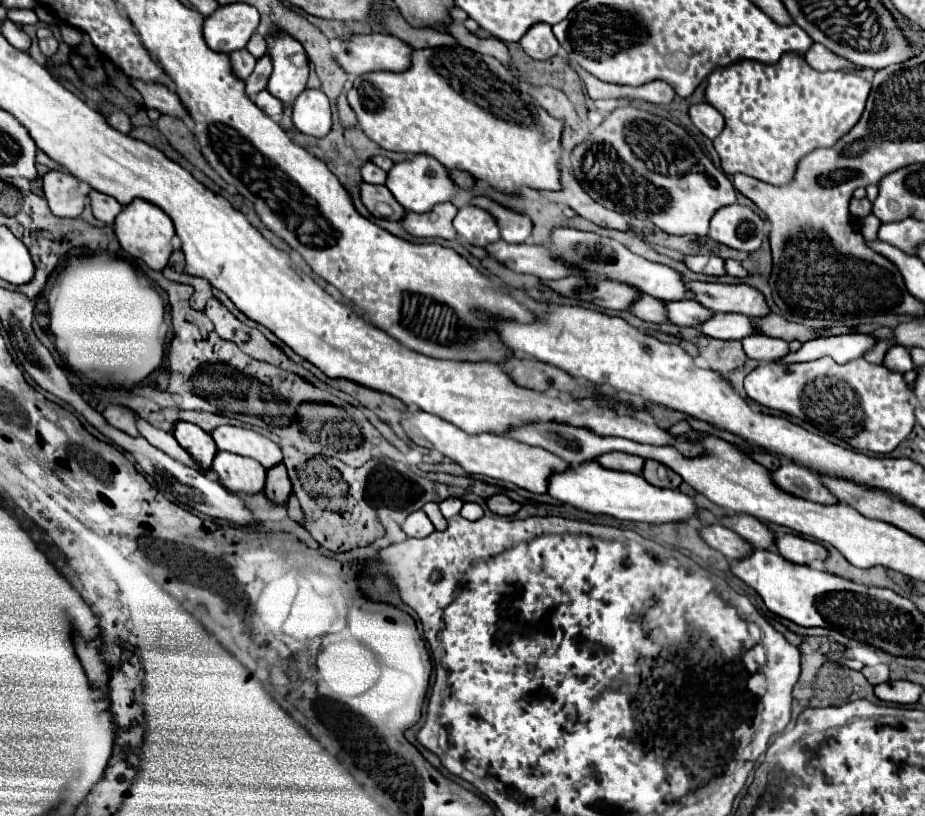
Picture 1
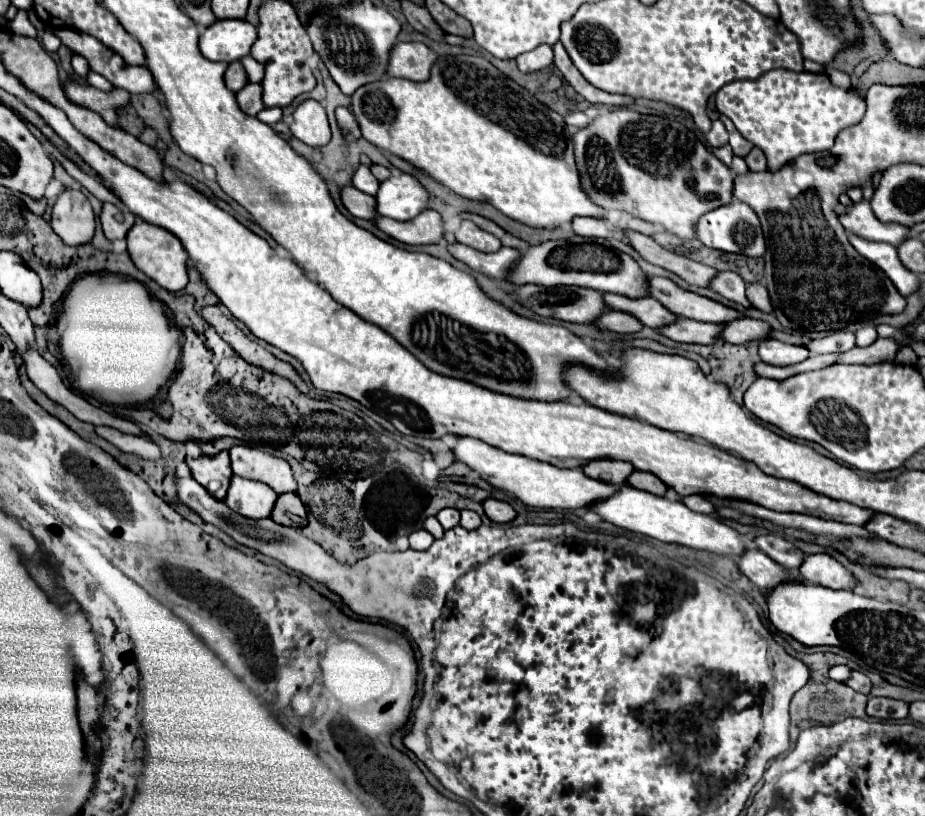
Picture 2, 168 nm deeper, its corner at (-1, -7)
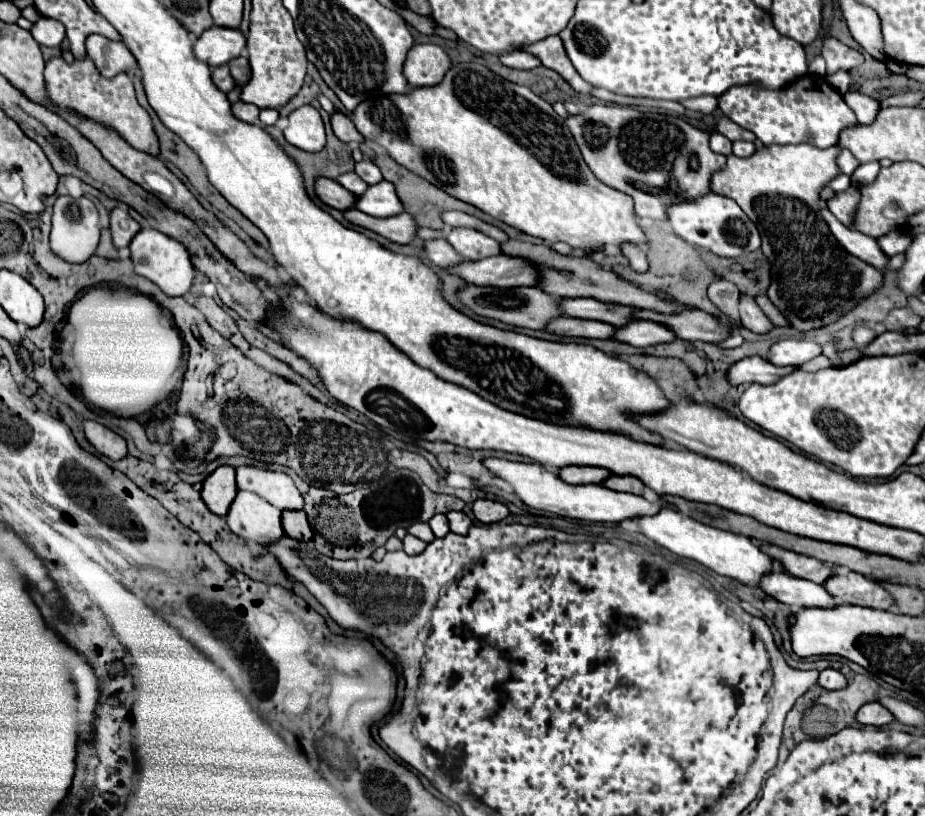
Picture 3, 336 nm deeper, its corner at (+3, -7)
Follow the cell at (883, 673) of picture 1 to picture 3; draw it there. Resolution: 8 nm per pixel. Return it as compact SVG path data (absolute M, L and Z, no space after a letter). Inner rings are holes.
M822 670L818 684L828 690L840 690L844 688L844 684L848 684L848 678L840 670Z

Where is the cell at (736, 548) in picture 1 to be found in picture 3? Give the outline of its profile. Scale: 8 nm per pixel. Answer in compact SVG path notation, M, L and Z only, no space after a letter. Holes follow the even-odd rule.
M768 572L760 578L760 588L788 606L818 606L830 608L834 606L834 598L820 586L808 580L800 580L788 572Z

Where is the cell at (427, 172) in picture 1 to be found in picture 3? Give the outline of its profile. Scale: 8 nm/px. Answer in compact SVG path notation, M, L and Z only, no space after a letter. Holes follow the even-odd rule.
M382 180L374 186L370 186L360 200L356 200L356 208L362 210L368 216L376 218L388 218L404 212L404 206L400 204L400 198L396 196L396 188L388 184L388 180Z

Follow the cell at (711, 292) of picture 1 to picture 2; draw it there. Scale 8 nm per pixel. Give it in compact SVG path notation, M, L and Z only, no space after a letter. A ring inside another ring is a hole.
M648 276L646 282L648 282L648 294L680 318L692 318L700 322L712 322L712 324L722 324L728 320L742 318L740 312L726 308L720 302L714 302L710 298L682 290L668 278Z

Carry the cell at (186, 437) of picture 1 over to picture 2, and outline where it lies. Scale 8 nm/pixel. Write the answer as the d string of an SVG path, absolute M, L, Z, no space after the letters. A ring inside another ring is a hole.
M220 452L220 454L212 456L212 458L210 456L200 456L196 460L186 458L186 462L188 462L196 482L202 484L212 498L216 498L216 500L226 498L230 478L232 478L228 452Z

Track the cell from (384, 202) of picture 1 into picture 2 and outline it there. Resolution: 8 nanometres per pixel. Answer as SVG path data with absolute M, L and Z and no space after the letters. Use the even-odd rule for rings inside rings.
M346 186L346 188L342 188L340 198L342 198L344 208L346 208L352 216L364 218L364 220L376 218L376 200L374 200L374 196L368 196L368 194L360 192L360 190L354 188L354 186Z

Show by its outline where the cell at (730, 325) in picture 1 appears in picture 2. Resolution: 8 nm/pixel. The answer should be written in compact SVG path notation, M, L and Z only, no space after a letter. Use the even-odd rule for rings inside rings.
M678 318L676 322L662 326L660 334L674 342L712 344L712 342L716 342L720 328L722 328L722 324L706 324L706 322L696 322L696 320L688 320L688 318Z

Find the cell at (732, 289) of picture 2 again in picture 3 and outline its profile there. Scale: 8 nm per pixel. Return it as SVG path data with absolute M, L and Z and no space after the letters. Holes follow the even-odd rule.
M740 294L740 320L748 330L758 334L772 330L772 322L764 316L764 312L760 312L760 308L754 304L754 298L748 294Z

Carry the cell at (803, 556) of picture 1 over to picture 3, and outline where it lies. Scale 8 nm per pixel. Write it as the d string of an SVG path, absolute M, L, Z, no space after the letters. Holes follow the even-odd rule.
M848 572L844 576L832 574L822 586L838 600L838 604L856 604L882 610L892 608L892 596L874 580L856 572Z

